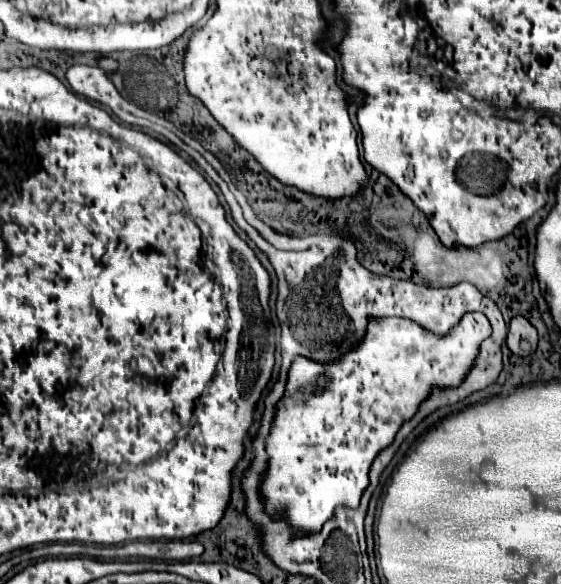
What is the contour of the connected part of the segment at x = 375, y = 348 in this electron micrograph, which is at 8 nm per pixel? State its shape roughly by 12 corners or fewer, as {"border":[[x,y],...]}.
{"border":[[372,319],[296,357],[266,441],[266,513],[320,531],[430,387],[490,337]]}

